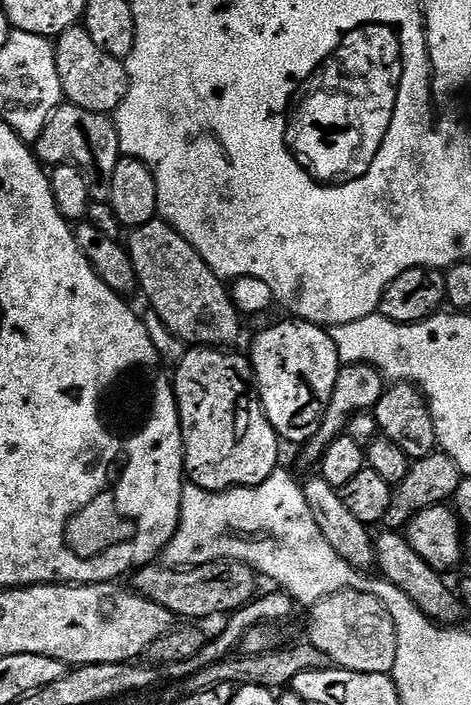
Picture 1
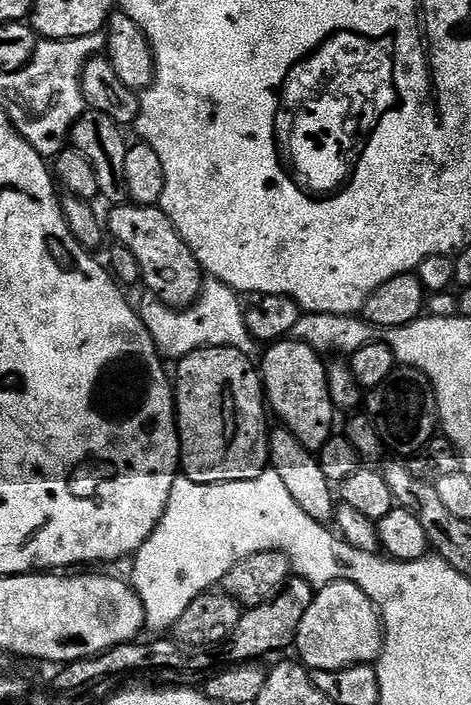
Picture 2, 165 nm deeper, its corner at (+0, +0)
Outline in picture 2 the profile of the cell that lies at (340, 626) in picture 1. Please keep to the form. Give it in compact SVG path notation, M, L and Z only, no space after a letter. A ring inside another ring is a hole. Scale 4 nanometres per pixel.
M339 580L319 589L310 602L310 610L306 610L306 618L302 618L302 626L298 626L298 634L294 645L300 651L299 659L305 668L321 672L337 672L343 668L353 668L356 664L375 665L380 659L380 651L384 649L384 625L380 612L354 582Z

